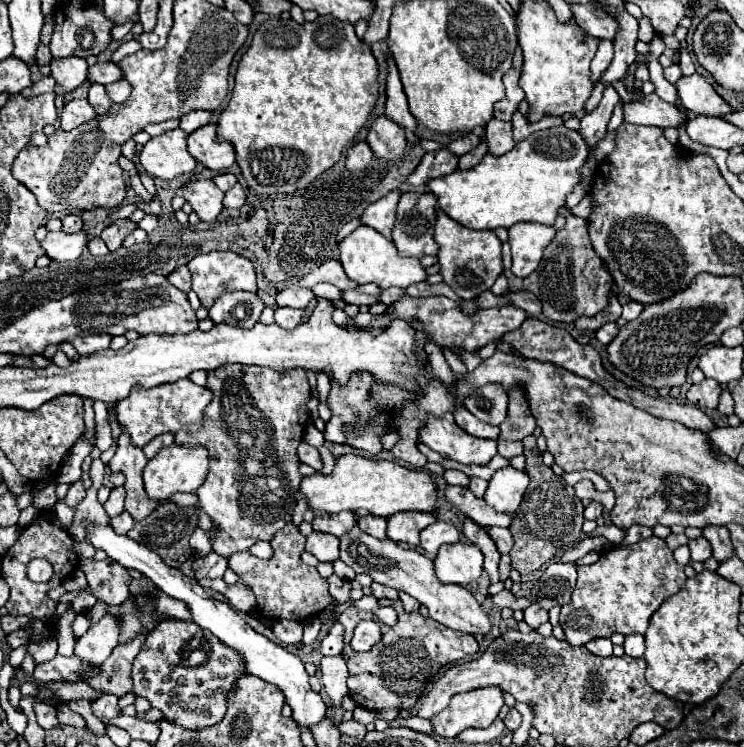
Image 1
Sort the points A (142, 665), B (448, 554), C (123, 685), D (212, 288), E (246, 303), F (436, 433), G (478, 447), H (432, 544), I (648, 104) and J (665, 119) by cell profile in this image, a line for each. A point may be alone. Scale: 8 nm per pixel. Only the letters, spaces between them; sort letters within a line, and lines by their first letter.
A
B
C
D
E
F G
H
I J

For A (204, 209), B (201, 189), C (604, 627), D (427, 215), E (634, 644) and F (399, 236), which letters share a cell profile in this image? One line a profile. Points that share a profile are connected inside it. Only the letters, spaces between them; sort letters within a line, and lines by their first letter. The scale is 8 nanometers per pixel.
A B
C
D F
E

